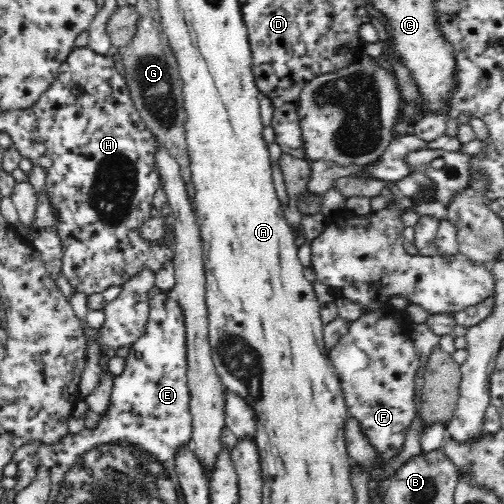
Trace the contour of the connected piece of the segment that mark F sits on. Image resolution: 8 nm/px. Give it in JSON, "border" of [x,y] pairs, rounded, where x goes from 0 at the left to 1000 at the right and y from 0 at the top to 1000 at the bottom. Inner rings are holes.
{"border":[[[796,389],[790,397],[786,397],[786,401],[782,401],[782,405],[774,405],[774,409],[768,409],[768,413],[762,413],[762,417],[754,417],[748,421],[734,421],[732,425],[724,425],[724,427],[708,427],[708,425],[700,425],[698,431],[683,437],[683,440],[675,446],[667,446],[663,444],[655,444],[651,446],[651,437],[649,437],[649,448],[647,452],[643,452],[643,458],[635,464],[635,468],[625,468],[623,476],[619,476],[619,480],[615,480],[615,512],[617,512],[617,528],[619,534],[623,534],[623,540],[627,542],[627,552],[629,556],[635,556],[635,560],[641,560],[643,563],[651,565],[655,571],[671,571],[671,575],[675,575],[675,579],[679,579],[679,587],[683,587],[683,591],[694,591],[694,595],[698,595],[698,599],[706,599],[706,603],[714,603],[714,607],[722,607],[722,623],[718,623],[714,637],[710,643],[700,643],[700,655],[688,659],[688,663],[677,673],[677,677],[671,679],[671,683],[667,683],[667,687],[663,687],[663,690],[659,690],[659,694],[655,694],[653,698],[653,712],[657,718],[657,724],[663,726],[663,742],[671,748],[671,754],[675,756],[675,762],[679,766],[679,774],[681,774],[681,784],[685,790],[685,800],[688,802],[688,812],[692,817],[692,825],[700,825],[710,837],[712,843],[718,847],[718,857],[726,863],[726,869],[730,871],[730,875],[734,875],[734,881],[738,883],[738,887],[742,887],[742,899],[746,899],[746,917],[742,919],[750,919],[750,927],[762,927],[766,925],[766,921],[770,921],[772,913],[778,913],[778,909],[782,909],[782,905],[790,905],[798,893],[798,885],[802,885],[802,859],[806,857],[806,849],[810,849],[810,845],[813,845],[813,841],[817,841],[817,829],[821,829],[821,825],[825,825],[825,806],[821,806],[821,790],[825,790],[825,778],[821,776],[821,754],[825,754],[825,742],[829,742],[829,730],[833,730],[833,714],[829,712],[829,702],[825,702],[825,694],[821,692],[821,675],[817,675],[817,651],[813,643],[806,643],[802,641],[804,637],[798,635],[798,625],[794,623],[802,623],[802,621],[790,621],[794,615],[786,615],[778,603],[774,603],[774,587],[800,587],[800,591],[810,591],[813,601],[821,601],[821,603],[831,603],[833,607],[837,607],[837,611],[841,611],[841,615],[845,615],[853,627],[873,627],[879,623],[889,623],[889,621],[897,621],[897,619],[913,619],[913,615],[925,615],[925,611],[929,611],[929,607],[940,607],[942,603],[948,603],[948,599],[956,599],[956,595],[960,595],[960,591],[968,591],[968,587],[976,587],[978,579],[980,579],[980,552],[978,546],[972,540],[970,530],[960,528],[960,526],[946,526],[944,522],[937,522],[925,508],[921,508],[917,502],[909,502],[909,504],[897,504],[897,508],[879,508],[879,504],[869,504],[869,506],[861,506],[861,508],[837,508],[837,506],[813,506],[810,504],[810,500],[806,500],[806,496],[802,496],[800,492],[800,478],[802,478],[802,470],[800,470],[800,458],[804,454],[802,444],[798,442],[798,425],[804,421],[804,415],[808,419],[817,419],[819,417],[819,409],[825,403],[831,401],[859,401],[859,399],[825,399],[825,397],[813,397],[806,391]]]}

